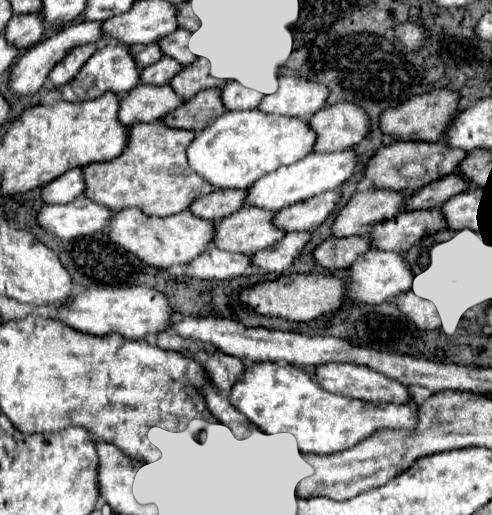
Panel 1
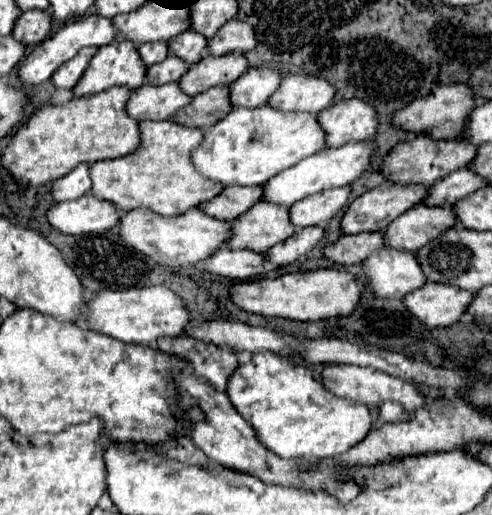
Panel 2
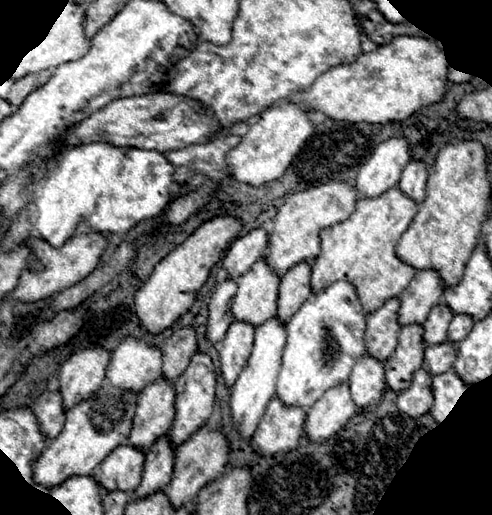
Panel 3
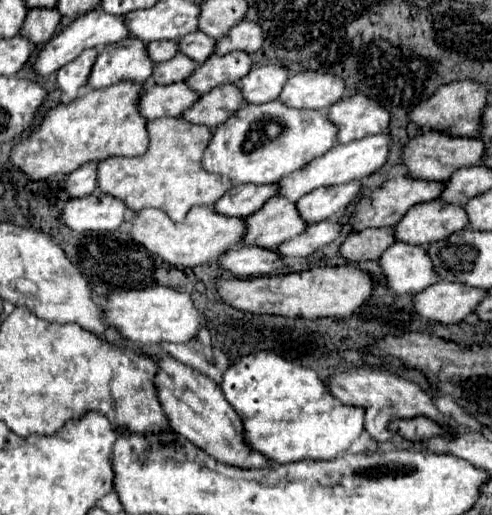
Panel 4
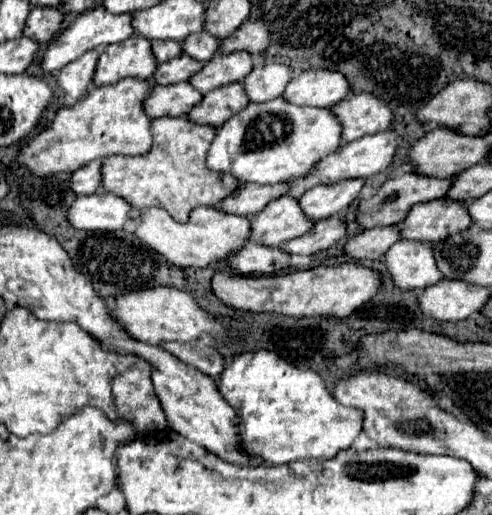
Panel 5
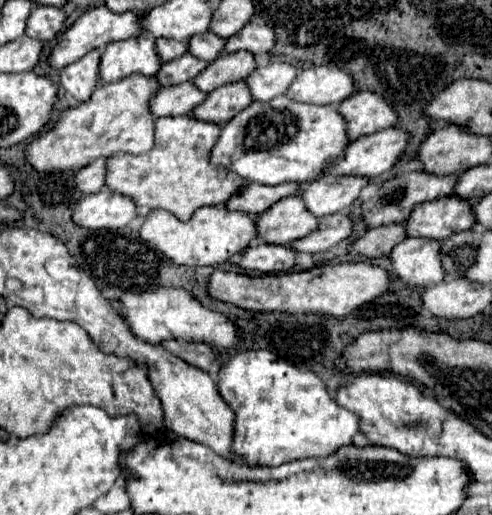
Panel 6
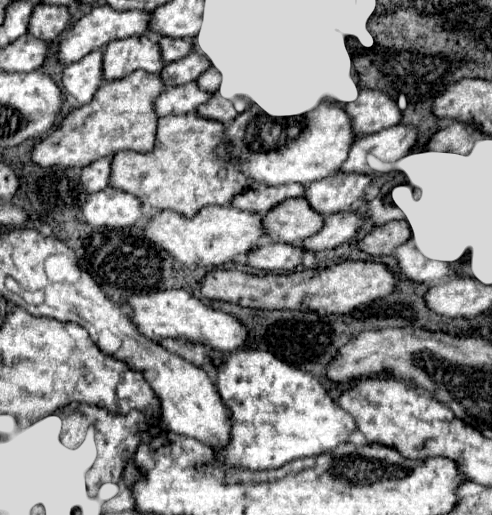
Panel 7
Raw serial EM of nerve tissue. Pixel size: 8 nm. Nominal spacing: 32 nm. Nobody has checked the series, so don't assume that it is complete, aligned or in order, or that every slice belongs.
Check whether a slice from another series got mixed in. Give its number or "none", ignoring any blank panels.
none

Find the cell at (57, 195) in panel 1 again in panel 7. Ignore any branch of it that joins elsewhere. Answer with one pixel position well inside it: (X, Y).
(95, 177)

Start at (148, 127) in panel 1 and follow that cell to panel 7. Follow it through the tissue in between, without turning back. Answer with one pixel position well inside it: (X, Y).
(181, 175)

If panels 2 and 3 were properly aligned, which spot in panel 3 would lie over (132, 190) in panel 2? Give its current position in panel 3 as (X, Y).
(372, 217)

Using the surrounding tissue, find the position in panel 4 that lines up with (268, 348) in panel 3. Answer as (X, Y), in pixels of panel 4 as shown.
(299, 181)

